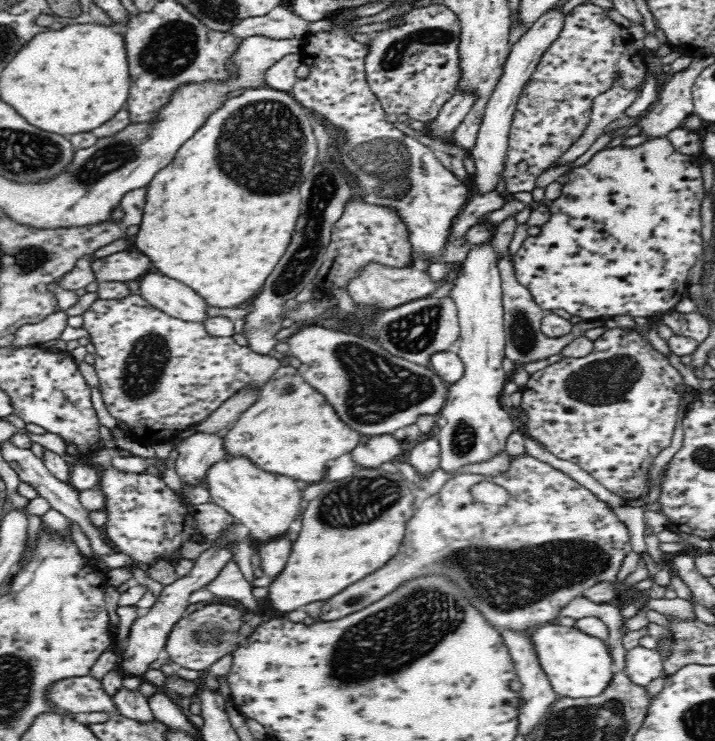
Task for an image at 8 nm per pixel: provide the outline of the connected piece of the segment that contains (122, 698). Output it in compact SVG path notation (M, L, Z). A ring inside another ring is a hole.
M122 686L114 694L113 701L116 703L118 714L136 723L150 725L157 722L149 708L147 697L139 690L129 690Z

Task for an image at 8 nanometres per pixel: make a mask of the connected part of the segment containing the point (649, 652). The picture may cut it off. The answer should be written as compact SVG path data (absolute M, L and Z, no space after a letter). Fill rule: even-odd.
M638 645L627 651L626 674L631 682L646 687L652 680L662 676L663 660L658 648Z

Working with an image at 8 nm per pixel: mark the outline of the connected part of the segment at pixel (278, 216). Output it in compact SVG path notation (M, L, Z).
M268 86L248 89L239 96L226 99L220 108L208 114L199 129L180 146L170 165L157 172L155 178L148 184L147 204L140 224L141 230L133 237L133 247L152 259L153 268L157 272L194 289L209 306L236 307L239 304L244 305L249 298L253 299L266 277L281 259L280 256L284 256L286 246L290 244L290 234L294 230L301 208L298 190L304 176L312 170L318 159L318 140L314 135L312 116L314 116L312 109L304 108L290 92Z

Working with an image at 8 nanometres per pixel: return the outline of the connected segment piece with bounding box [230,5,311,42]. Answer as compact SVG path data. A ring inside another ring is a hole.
M278 6L263 17L246 18L236 24L230 32L242 38L248 36L266 36L276 40L304 41L311 34L311 22L294 14L289 7Z

